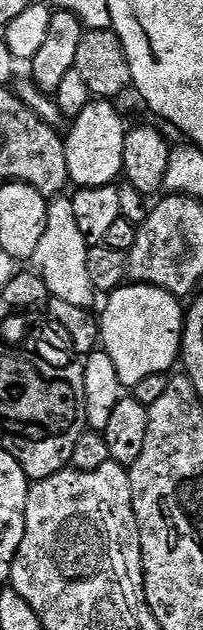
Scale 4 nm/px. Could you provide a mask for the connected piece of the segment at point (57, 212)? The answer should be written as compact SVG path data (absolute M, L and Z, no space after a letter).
M60 195L47 206L45 235L41 235L41 244L33 251L30 268L49 287L52 297L65 299L77 307L91 309L97 294L93 279L89 279L89 246L81 227L77 227L77 215L73 215L71 197Z

